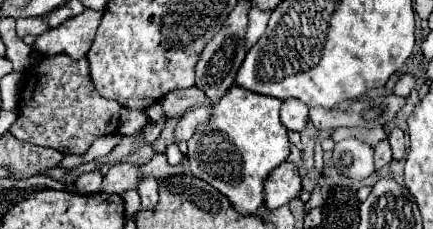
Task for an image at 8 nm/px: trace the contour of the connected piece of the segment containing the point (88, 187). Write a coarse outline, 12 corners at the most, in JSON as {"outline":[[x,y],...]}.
{"outline":[[100,169],[83,174],[75,183],[80,194],[99,192]]}

